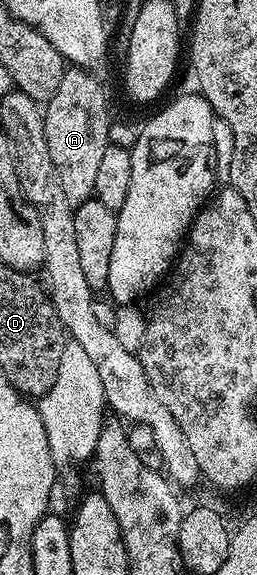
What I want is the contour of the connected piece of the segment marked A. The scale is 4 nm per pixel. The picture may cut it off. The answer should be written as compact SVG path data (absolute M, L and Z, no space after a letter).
M78 68L64 69L61 85L45 104L43 123L45 140L49 144L49 156L61 180L65 200L71 207L80 206L86 198L92 197L97 184L97 171L105 148L109 145L109 128L113 115L107 111L107 94L94 73Z

